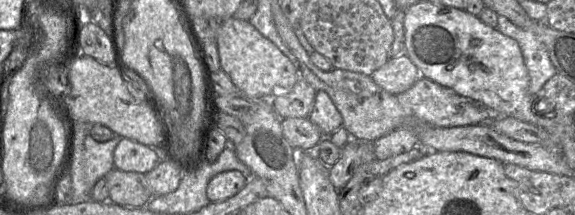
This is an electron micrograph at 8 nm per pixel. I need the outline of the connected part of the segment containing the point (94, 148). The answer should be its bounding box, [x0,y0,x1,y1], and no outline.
[84,134,121,188]

